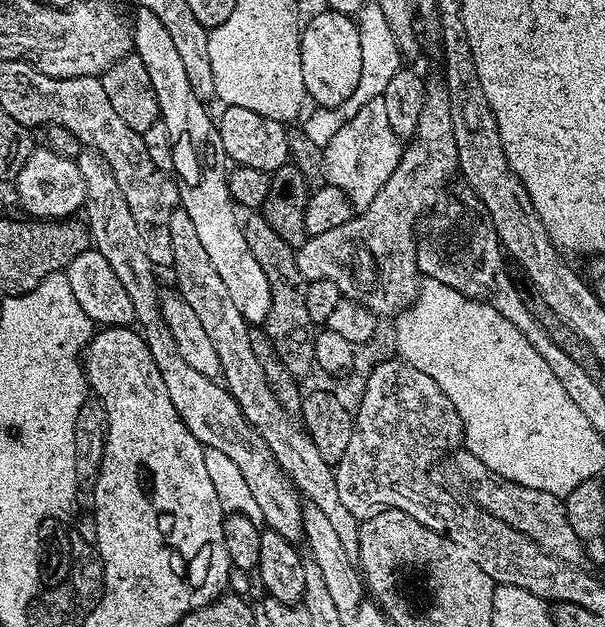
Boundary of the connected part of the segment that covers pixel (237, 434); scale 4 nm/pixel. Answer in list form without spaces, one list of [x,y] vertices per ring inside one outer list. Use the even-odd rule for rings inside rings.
[[[82,148],[75,161],[79,176],[83,176],[83,221],[89,228],[92,249],[97,250],[107,264],[111,264],[111,272],[115,272],[115,276],[119,276],[119,284],[127,288],[136,325],[143,331],[147,348],[155,360],[155,368],[159,368],[159,376],[163,376],[167,396],[171,396],[171,404],[175,404],[175,412],[179,412],[183,424],[187,424],[195,440],[199,440],[202,446],[231,456],[231,461],[239,467],[239,472],[243,472],[243,480],[247,480],[259,504],[261,522],[268,529],[279,532],[279,536],[288,542],[300,543],[305,537],[301,511],[303,498],[283,468],[279,468],[279,460],[275,460],[271,448],[267,448],[267,440],[255,432],[224,385],[203,376],[203,372],[195,372],[195,368],[191,368],[191,364],[179,356],[179,348],[175,348],[175,338],[171,336],[167,322],[161,318],[163,296],[157,292],[157,278],[153,275],[156,274],[155,267],[147,256],[147,248],[143,248],[143,236],[139,236],[139,227],[135,224],[135,216],[131,216],[131,207],[127,205],[123,192],[119,192],[115,172],[111,172],[111,166],[97,150]]]

